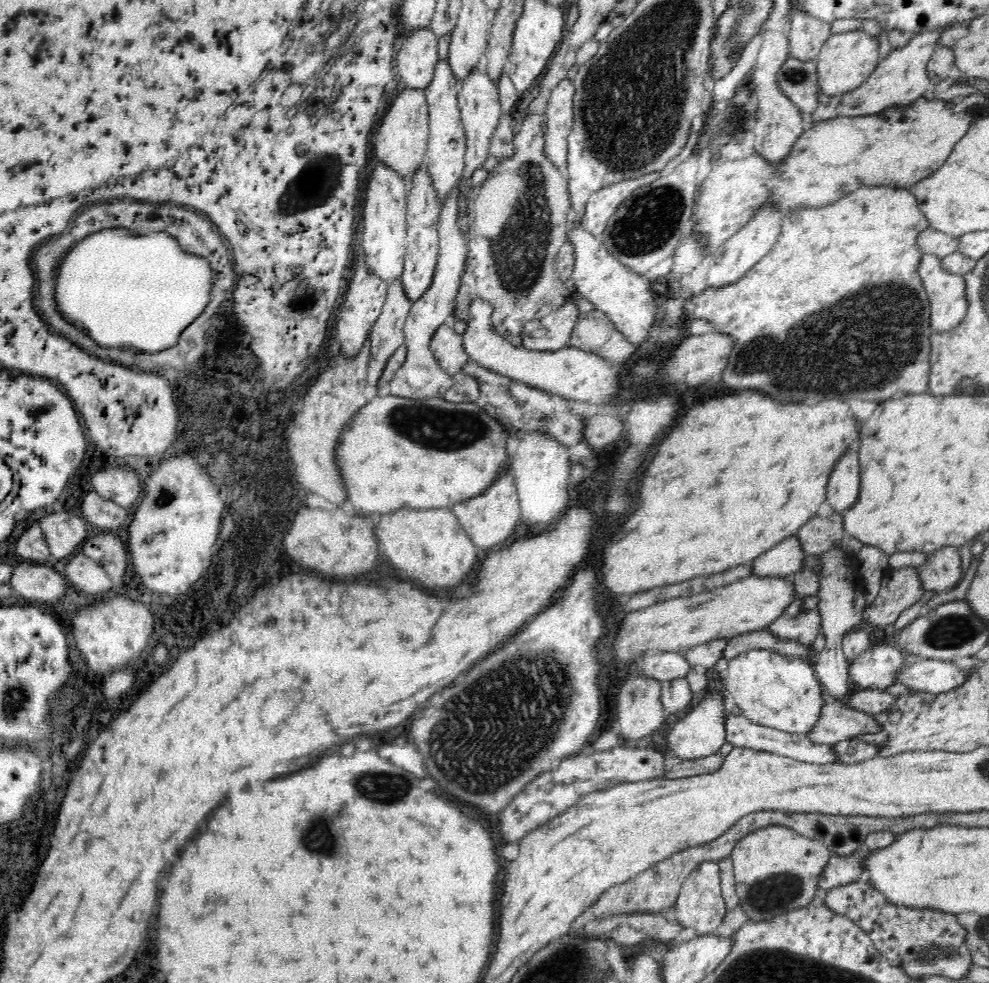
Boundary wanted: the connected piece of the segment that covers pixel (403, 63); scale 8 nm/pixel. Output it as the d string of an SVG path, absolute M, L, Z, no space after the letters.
M429 26L420 28L420 30L412 30L412 32L402 32L402 39L405 41L401 44L398 51L398 60L396 62L396 69L398 76L402 77L402 82L406 86L414 90L426 90L426 86L432 82L434 78L434 70L436 70L436 62L440 60L438 57L438 37L432 32Z

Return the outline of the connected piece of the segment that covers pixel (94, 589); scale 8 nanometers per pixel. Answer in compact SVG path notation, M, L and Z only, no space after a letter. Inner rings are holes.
M82 552L74 554L66 565L66 579L70 584L78 587L78 590L86 594L109 595L112 588L112 579L99 565Z

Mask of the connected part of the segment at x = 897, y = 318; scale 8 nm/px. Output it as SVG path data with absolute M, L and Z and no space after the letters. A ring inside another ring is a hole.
M874 186L874 188L860 188L860 190L855 190L852 194L847 194L843 196L841 200L838 200L836 203L833 203L831 206L818 207L816 209L805 208L805 209L793 209L792 211L786 211L784 213L784 218L782 222L781 234L777 239L777 242L773 247L768 251L768 254L765 254L750 270L747 274L736 283L733 283L731 286L713 288L706 288L699 295L692 294L688 298L688 303L686 304L686 310L684 312L684 317L686 320L694 320L694 318L704 318L709 323L712 323L712 327L720 333L726 333L734 339L734 346L732 346L732 352L726 360L726 368L724 372L718 376L718 381L722 382L722 386L730 386L730 388L756 388L756 390L762 390L766 394L770 394L772 398L780 400L780 402L802 402L802 400L822 400L824 396L828 398L842 398L842 400L850 400L850 398L862 398L862 400L884 400L892 399L899 393L905 393L910 395L926 393L928 389L928 374L930 370L930 364L928 364L928 358L930 358L930 336L933 333L930 330L930 301L928 301L928 293L924 289L923 284L918 271L918 262L922 258L923 254L920 251L920 247L916 245L916 238L918 234L924 229L930 229L928 225L928 219L925 219L922 210L920 210L917 198L912 195L910 188L905 187L887 187L887 186Z

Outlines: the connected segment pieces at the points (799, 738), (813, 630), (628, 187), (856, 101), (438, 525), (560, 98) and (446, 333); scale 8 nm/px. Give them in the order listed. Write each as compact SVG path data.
M730 713L726 715L726 720L724 720L724 737L734 747L751 748L757 751L779 754L779 756L786 756L799 762L818 765L839 763L839 758L835 756L831 744L815 743L802 734L792 734L791 732L784 732L756 724L742 714L732 715Z
M815 609L800 613L798 618L785 618L782 615L764 630L768 630L781 640L796 640L801 644L811 646L821 633L821 616Z
M667 171L651 173L638 179L627 179L596 190L586 202L586 208L584 208L585 213L582 218L583 227L590 234L599 238L600 234L605 230L607 220L616 213L616 210L622 205L622 202L627 200L626 198L631 195L633 190L644 185L652 184L654 180L658 180Z
M940 28L917 32L902 48L891 49L889 54L877 64L872 74L858 88L836 95L827 104L821 104L814 112L806 115L807 125L830 120L834 117L853 117L875 115L890 107L907 107L924 94L930 77L926 66L939 45L942 36Z
M449 508L395 510L381 516L374 533L390 562L408 578L426 584L430 590L454 590L454 584L464 584L472 578L476 562L480 564L480 550L472 546L457 516Z
M564 78L552 89L545 110L546 128L543 153L558 168L567 166L568 138L573 126L573 81Z
M451 323L440 326L430 340L430 350L438 364L450 375L461 377L462 366L470 362L462 346L463 335L456 333Z

